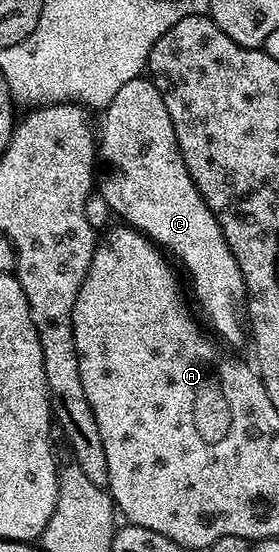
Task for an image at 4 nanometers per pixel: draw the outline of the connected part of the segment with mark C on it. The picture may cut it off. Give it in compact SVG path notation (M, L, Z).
M141 76L129 80L117 92L103 114L104 127L98 130L98 193L104 197L113 215L123 225L131 226L133 230L139 230L141 234L146 235L151 242L171 255L178 266L180 261L179 269L181 271L184 269L188 273L188 282L192 285L191 301L194 306L196 301L195 309L198 314L200 309L199 317L203 319L206 326L208 321L207 329L225 347L226 345L240 346L243 342L245 345L244 277L238 268L238 260L234 260L234 252L230 252L230 244L226 244L223 228L218 224L214 212L210 212L208 202L202 196L202 192L198 192L186 168L184 157L178 148L178 140L174 136L174 124L170 120L170 112L166 112L166 100L162 100L151 77Z

